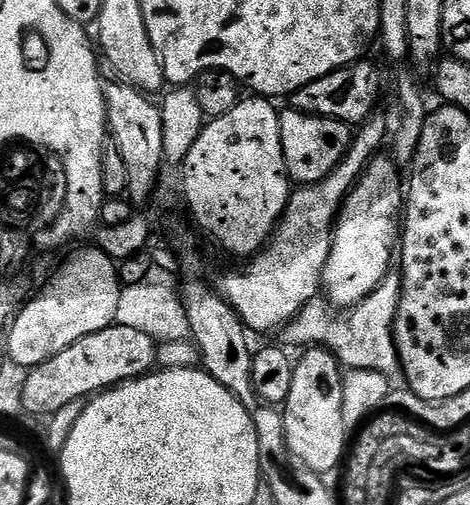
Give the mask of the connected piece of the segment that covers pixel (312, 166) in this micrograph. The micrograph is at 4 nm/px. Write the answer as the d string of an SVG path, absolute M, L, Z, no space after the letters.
M294 109L286 110L279 111L279 124L288 176L299 185L316 183L329 177L329 173L333 173L341 157L347 155L353 138L352 128L336 119L326 119L320 115L306 115L304 111Z

